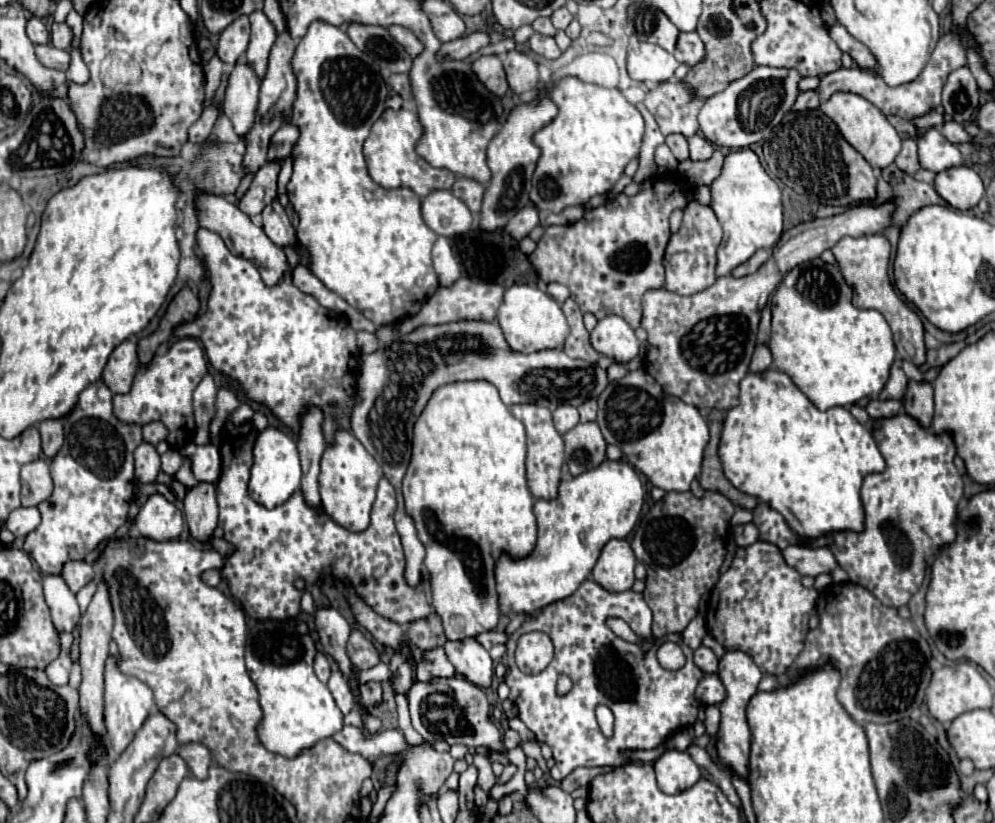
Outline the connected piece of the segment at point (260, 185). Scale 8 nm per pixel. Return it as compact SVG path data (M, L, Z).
M268 160L258 174L254 174L252 184L244 198L240 200L238 208L248 214L248 216L258 216L276 196L276 182L278 182L278 172L280 172L282 160Z

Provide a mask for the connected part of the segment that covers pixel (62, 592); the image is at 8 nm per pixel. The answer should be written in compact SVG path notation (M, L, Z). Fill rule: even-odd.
M42 576L42 588L46 604L52 612L52 622L58 630L72 632L80 622L80 610L76 596L70 592L62 576Z

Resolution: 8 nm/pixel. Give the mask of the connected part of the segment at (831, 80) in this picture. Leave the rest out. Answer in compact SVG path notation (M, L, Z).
M946 34L938 40L938 46L936 46L934 54L930 56L930 62L924 66L922 74L914 82L890 88L890 86L886 86L886 82L882 82L882 78L878 74L870 74L868 70L854 66L854 68L838 68L838 70L822 76L816 92L820 96L820 102L826 102L834 92L852 92L852 94L866 98L874 106L878 106L886 116L896 114L902 118L914 118L914 116L926 114L928 110L932 110L934 106L940 104L940 92L942 92L942 86L944 86L948 74L960 66L966 66L966 48L958 36Z

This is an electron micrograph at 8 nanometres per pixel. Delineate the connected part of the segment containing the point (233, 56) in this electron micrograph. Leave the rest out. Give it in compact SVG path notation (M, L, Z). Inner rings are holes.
M248 16L236 18L218 38L218 50L216 54L220 56L222 62L226 64L236 64L240 56L246 52L250 42L250 20Z

